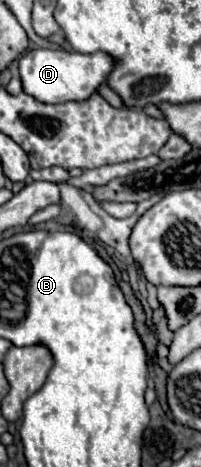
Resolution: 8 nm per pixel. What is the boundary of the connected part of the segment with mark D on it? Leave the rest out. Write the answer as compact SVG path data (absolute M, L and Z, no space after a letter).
M34 48L28 50L20 60L20 78L26 94L32 94L40 102L46 104L62 104L62 102L84 102L92 94L98 92L100 86L108 82L108 70L112 70L112 58L104 52L96 54L80 54L68 50L50 50L50 48Z

